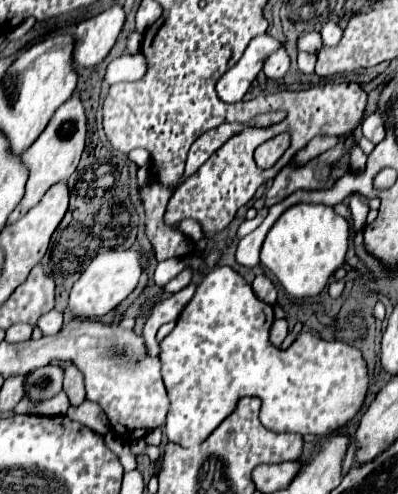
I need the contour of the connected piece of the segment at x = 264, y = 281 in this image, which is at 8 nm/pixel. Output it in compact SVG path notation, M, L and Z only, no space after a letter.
M259 273L259 275L255 277L255 281L253 281L253 291L255 291L255 295L257 295L259 299L263 299L265 303L271 303L271 305L273 305L273 301L277 299L277 289L275 289L273 281L271 281L265 273Z

